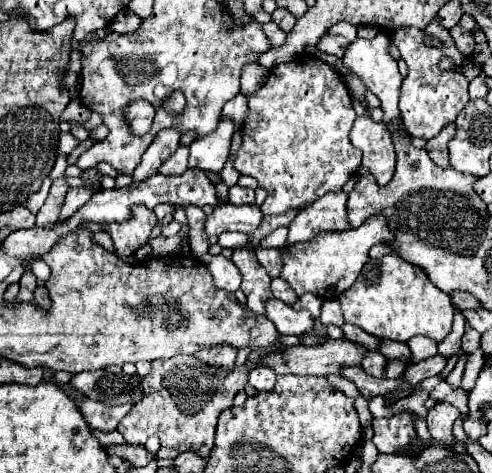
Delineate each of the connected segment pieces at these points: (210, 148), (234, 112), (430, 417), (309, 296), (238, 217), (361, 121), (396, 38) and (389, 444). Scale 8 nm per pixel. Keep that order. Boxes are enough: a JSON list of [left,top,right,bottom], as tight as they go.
[[189,117,235,173],[223,93,247,129],[427,401,459,445],[293,293,323,319],[205,205,263,235],[351,115,395,185],[391,17,469,139],[373,411,417,453]]

